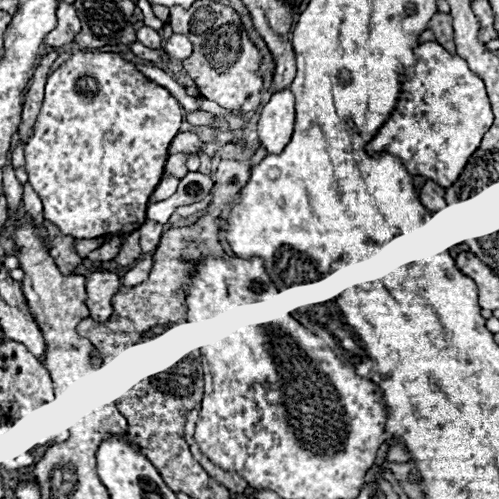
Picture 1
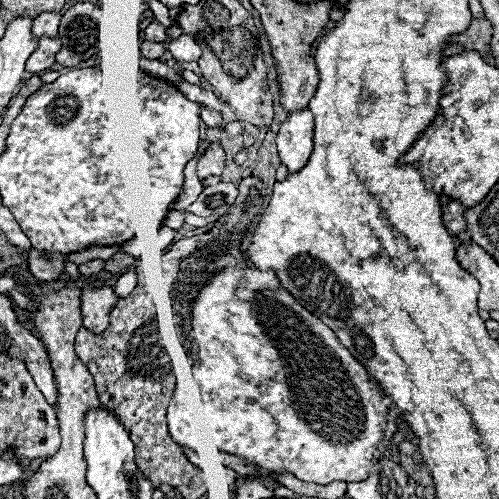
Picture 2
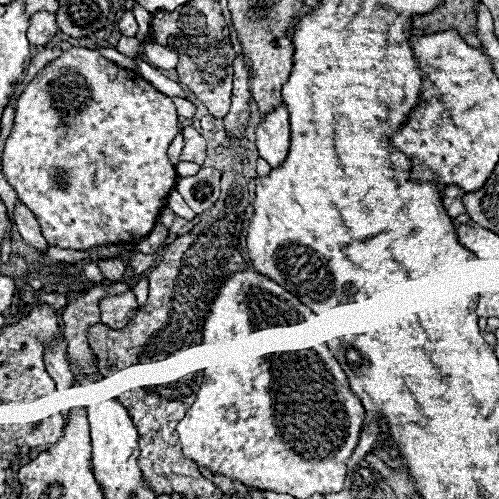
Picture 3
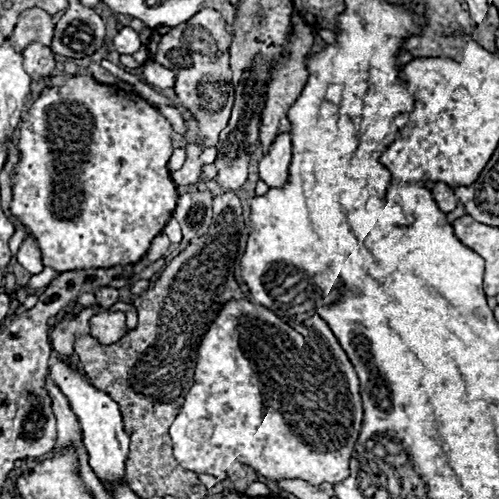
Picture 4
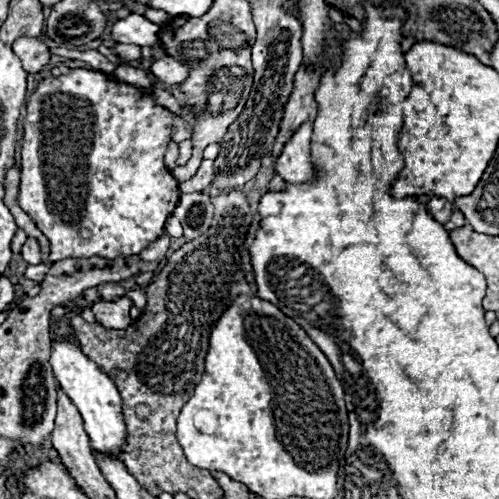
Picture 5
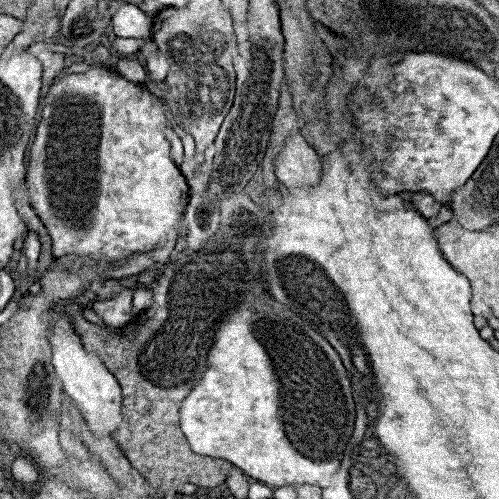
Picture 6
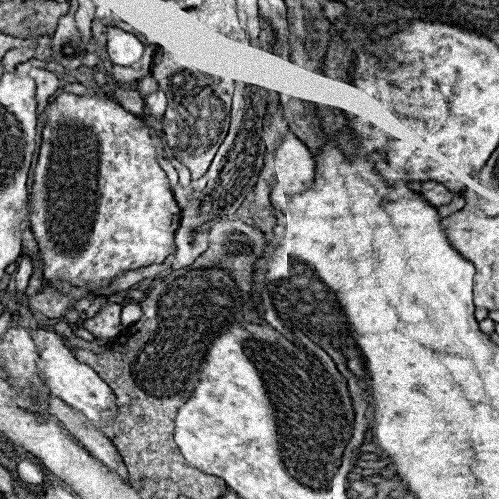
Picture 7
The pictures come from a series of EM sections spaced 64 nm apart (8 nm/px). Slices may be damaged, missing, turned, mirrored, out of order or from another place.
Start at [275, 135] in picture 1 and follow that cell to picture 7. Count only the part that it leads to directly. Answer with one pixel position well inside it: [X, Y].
[292, 172]

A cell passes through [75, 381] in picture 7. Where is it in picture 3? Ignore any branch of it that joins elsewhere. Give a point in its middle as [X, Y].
[115, 464]

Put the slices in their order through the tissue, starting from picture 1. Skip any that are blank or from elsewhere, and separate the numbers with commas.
1, 2, 3, 4, 5, 6, 7

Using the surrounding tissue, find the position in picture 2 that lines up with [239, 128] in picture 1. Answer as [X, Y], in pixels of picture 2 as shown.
[260, 140]

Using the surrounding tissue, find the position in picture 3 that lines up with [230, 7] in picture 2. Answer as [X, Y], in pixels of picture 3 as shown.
[207, 11]

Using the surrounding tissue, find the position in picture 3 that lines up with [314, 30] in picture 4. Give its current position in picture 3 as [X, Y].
[305, 4]

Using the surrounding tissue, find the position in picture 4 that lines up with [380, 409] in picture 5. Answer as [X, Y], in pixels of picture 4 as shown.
[393, 395]

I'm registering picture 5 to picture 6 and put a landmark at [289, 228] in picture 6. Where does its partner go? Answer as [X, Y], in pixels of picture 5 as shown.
[286, 232]

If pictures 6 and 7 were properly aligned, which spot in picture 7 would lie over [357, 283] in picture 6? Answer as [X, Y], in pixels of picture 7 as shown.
[353, 282]

